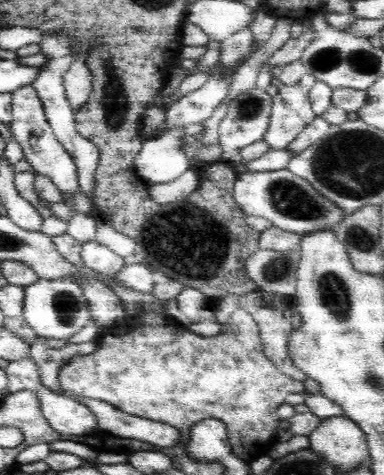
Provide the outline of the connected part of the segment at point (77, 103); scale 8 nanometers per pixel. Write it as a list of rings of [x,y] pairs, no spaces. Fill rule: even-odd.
[[[82,57],[75,59],[63,75],[65,95],[75,113],[87,102],[91,86],[91,71]]]

